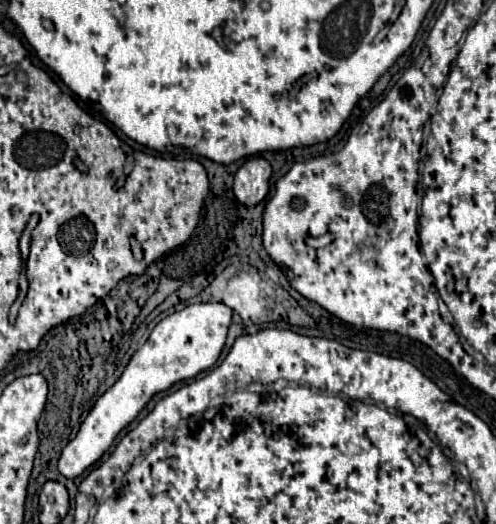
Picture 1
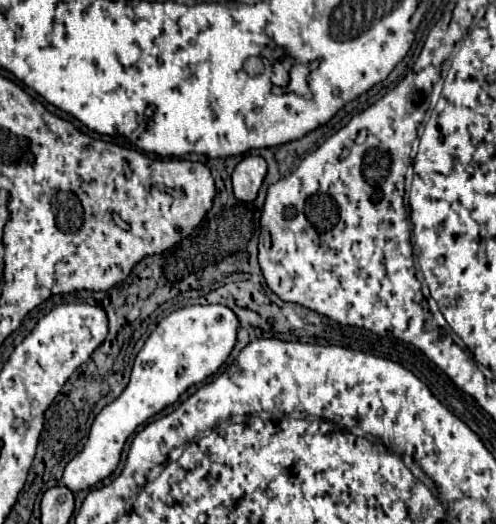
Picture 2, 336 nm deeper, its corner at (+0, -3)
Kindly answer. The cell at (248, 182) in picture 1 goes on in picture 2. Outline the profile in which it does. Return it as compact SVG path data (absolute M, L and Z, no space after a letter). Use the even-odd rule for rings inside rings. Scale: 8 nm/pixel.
M253 155L243 157L243 161L235 167L231 175L235 197L243 203L255 201L265 173L267 173L267 163L263 157L253 157Z

